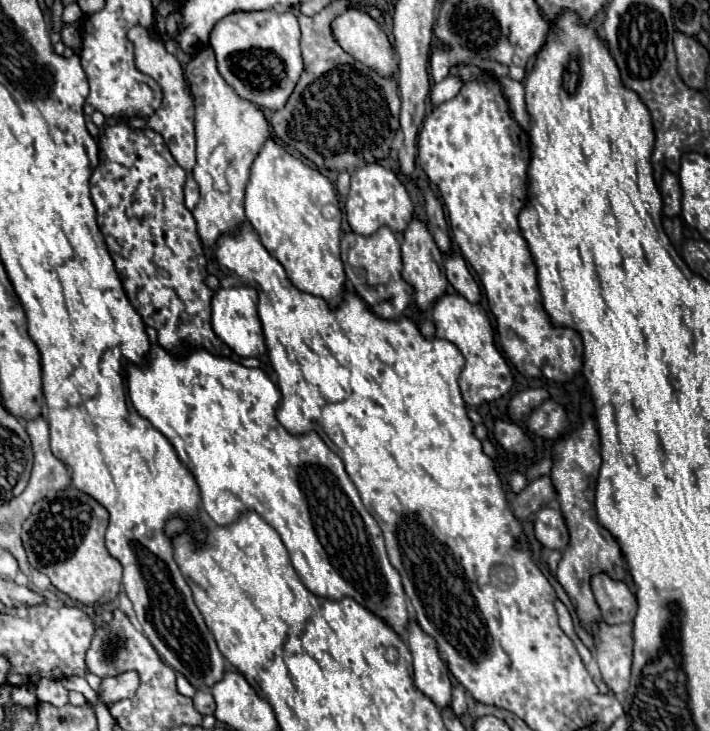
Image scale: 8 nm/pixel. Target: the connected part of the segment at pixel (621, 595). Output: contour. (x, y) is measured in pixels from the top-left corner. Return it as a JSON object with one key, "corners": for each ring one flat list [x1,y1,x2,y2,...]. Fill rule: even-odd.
{"corners":[[597,573,591,577,591,589,605,623,615,625,635,617,637,601,623,581,613,581,607,573]]}

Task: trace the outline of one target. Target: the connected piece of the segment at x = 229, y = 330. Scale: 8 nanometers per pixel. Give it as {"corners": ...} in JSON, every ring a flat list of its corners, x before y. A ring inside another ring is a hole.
{"corners":[[251,287,219,289,213,297,213,329,239,357,261,357,267,353,261,321,257,315,257,291]]}

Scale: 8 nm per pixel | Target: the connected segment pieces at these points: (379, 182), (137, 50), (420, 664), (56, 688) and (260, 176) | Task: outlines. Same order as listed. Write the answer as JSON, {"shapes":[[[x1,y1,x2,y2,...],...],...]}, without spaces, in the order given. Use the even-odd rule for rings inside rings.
{"shapes":[[[369,163,353,171,351,187,345,197,345,211,347,211,347,221,355,233,371,235,383,225,391,227,395,233,403,233,415,209,407,195,407,189,397,179,397,175,379,163]],[[133,25,127,33,129,41,133,43,133,53,135,53,135,67,153,77,161,89,163,89,163,103,161,107,147,119,133,117,128,120,132,129,144,129,151,127,157,133,161,133,161,137,165,139,171,155,175,157,178,165,181,166,188,174,192,173,192,169,196,161,196,141,195,141,195,125,193,125,193,113,195,113,195,105,193,105,193,97,189,93,189,87,185,83,183,77,183,69,179,65,179,61,165,51,163,39,159,35,153,35,149,29,141,27,141,25]],[[409,619,407,643,413,655,413,681,437,707,451,705,451,679,449,667,439,657,437,641,429,637,415,619]],[[41,679,35,685,35,695,39,701,51,703,55,707,63,707,67,703,67,689,57,679]],[[267,139,257,153,249,183,245,189,245,217,257,231,263,247,285,267,293,285,305,293,319,295,333,307,341,301,341,291,347,283,343,261,339,257,339,241,341,241,341,209,335,189,327,177,323,177,317,169,311,169,301,159,287,153,275,139]]]}

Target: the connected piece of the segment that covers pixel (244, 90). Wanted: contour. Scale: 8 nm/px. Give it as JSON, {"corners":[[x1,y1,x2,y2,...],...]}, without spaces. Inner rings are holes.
{"corners":[[273,9,229,13,229,17,217,21,213,33,209,33,209,43,217,55,219,73,223,79,243,99,271,111,277,111,285,105,303,71,299,39,301,31,297,17,289,11,279,13]]}

